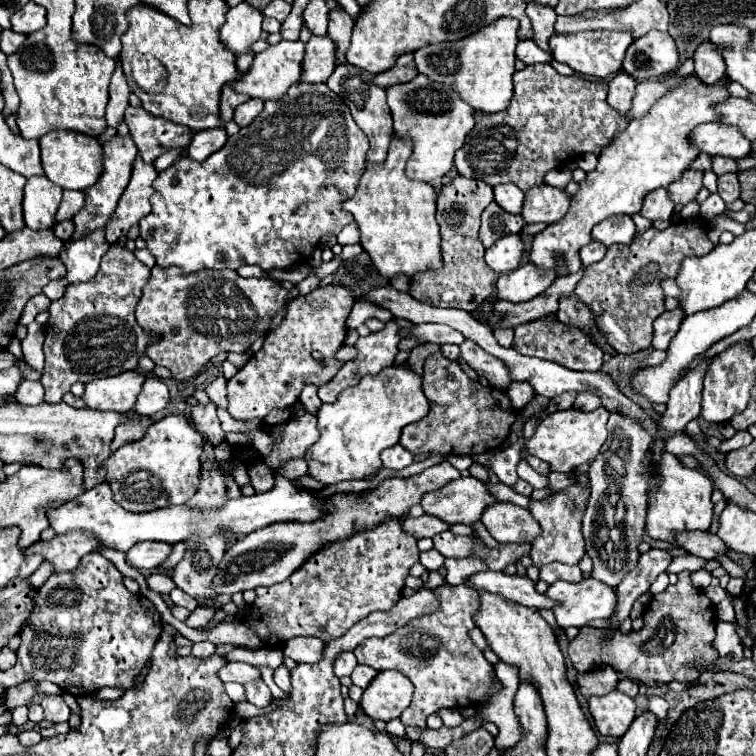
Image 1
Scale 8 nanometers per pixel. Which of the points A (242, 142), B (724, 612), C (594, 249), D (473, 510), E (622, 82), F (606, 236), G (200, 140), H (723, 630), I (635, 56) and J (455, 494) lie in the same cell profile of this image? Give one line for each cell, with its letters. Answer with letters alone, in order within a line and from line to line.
A
B
C
D J
E
F
G
H
I

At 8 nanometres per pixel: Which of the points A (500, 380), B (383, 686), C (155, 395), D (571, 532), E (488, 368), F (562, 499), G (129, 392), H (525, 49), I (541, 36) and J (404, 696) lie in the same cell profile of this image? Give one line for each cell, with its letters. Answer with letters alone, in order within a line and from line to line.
A E
B J
C
D F
G
H
I

